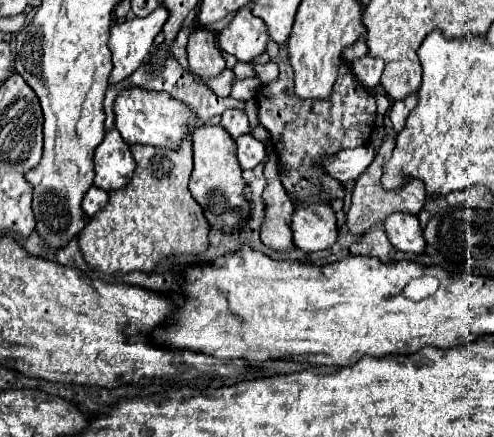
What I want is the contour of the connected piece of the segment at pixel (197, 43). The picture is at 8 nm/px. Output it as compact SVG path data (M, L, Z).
M197 28L189 34L187 54L191 70L201 78L215 78L225 70L225 60L217 48L215 36L205 28Z

